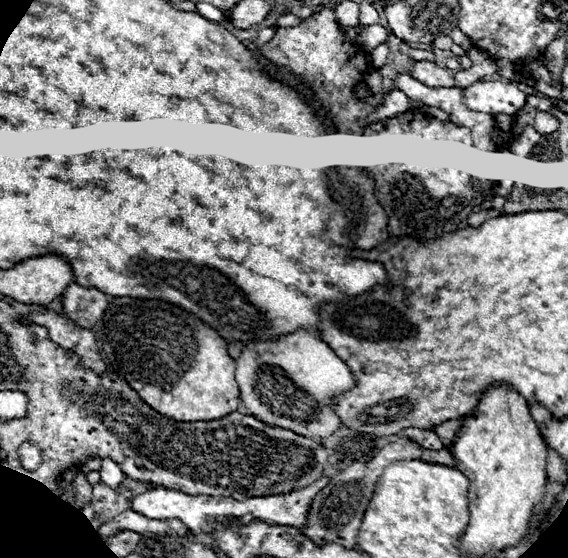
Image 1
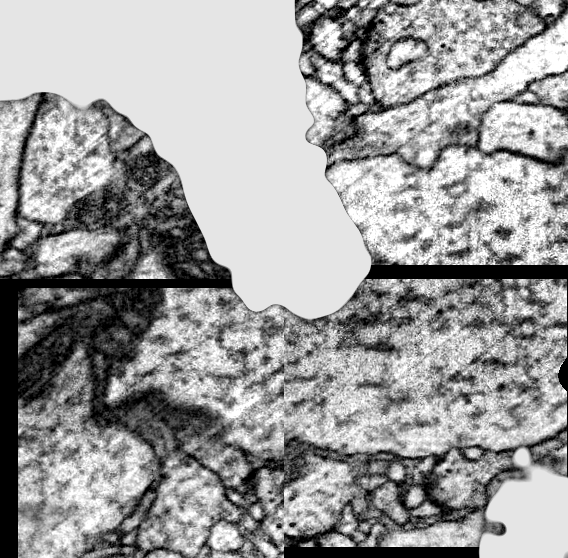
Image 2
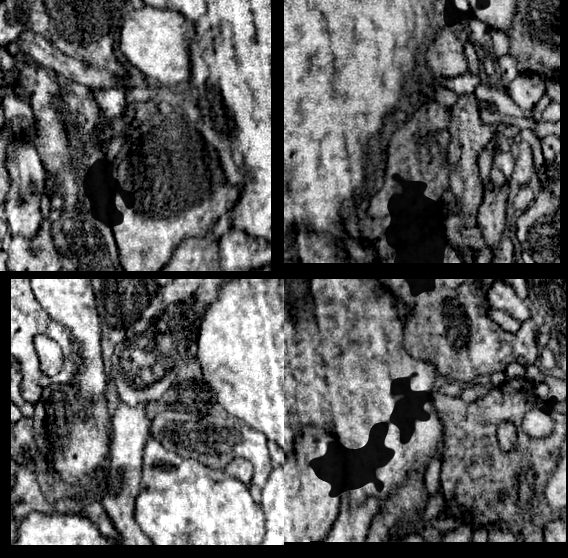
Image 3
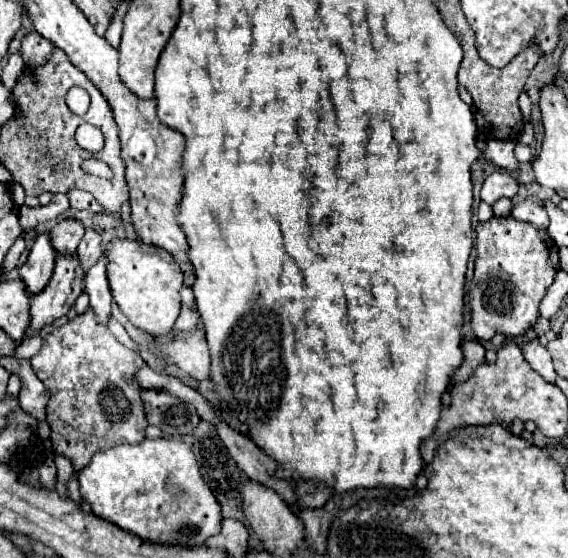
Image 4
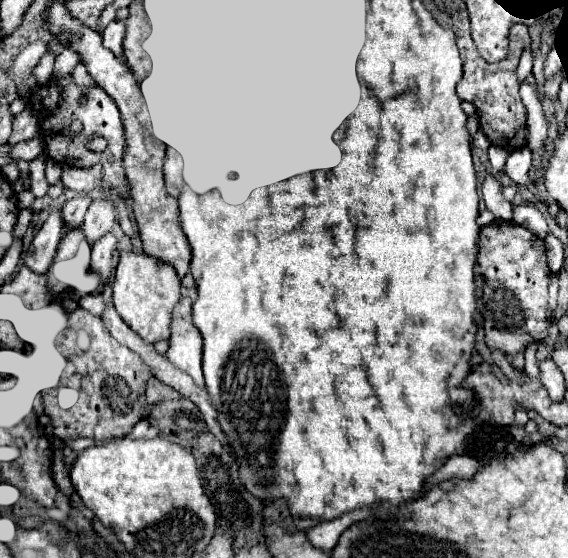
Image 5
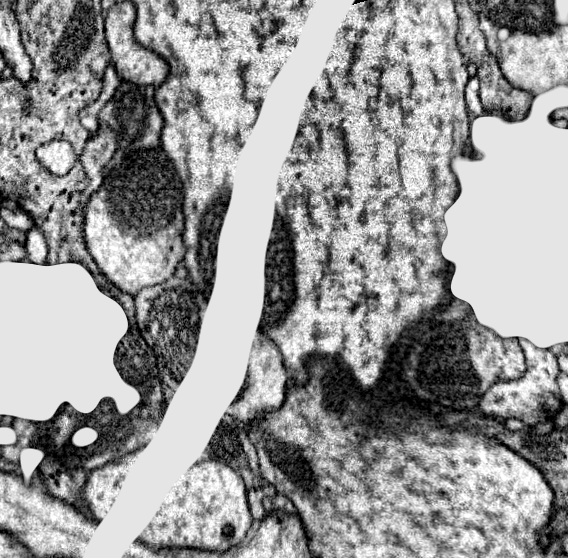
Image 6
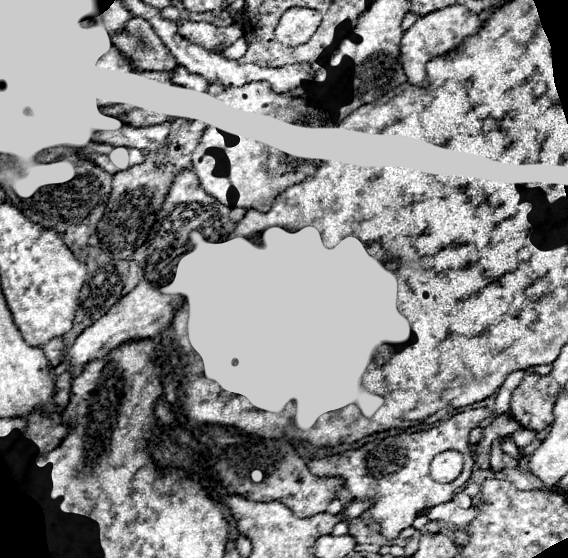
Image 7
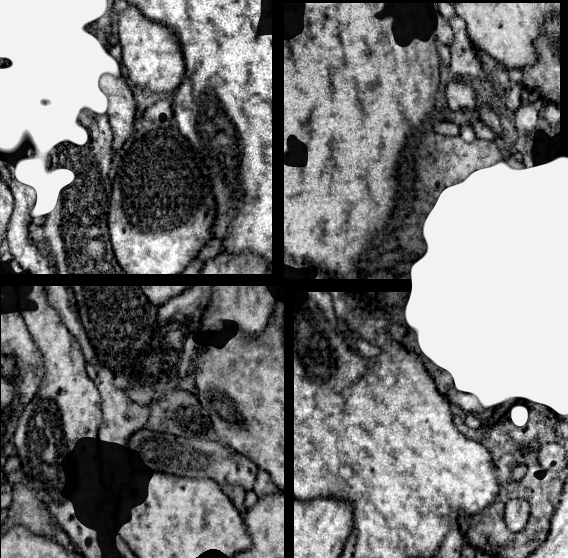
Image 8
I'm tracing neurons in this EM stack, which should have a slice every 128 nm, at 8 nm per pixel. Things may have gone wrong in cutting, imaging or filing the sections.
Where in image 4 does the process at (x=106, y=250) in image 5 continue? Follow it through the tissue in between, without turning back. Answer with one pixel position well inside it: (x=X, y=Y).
(x=96, y=279)

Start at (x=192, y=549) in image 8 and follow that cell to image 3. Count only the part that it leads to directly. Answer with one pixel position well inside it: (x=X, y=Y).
(x=204, y=522)

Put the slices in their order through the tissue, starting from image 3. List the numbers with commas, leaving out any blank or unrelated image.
3, 8, 1, 6, 7, 2, 4, 5

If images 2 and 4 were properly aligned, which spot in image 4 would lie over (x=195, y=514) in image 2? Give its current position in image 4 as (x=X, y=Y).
(x=513, y=380)

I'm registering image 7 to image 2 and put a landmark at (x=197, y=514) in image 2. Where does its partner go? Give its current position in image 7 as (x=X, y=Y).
(x=288, y=547)

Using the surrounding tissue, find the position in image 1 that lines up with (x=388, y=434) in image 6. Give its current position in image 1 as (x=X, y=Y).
(x=461, y=295)

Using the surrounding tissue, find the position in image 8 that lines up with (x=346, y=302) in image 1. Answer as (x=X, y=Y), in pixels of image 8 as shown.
(x=325, y=345)

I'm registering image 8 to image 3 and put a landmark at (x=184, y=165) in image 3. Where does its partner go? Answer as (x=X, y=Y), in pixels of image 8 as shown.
(x=184, y=169)

